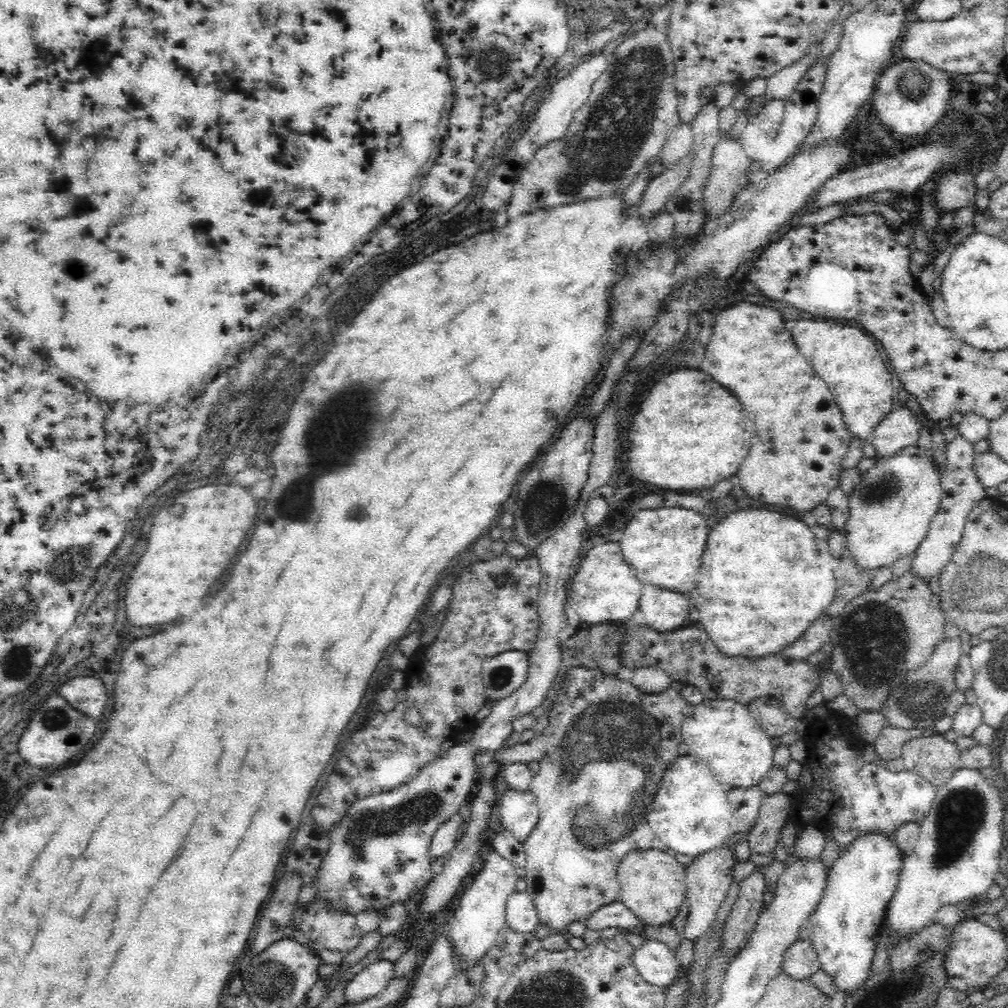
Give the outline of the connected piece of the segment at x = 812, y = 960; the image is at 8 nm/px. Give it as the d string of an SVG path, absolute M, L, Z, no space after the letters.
M798 938L785 950L781 972L792 979L808 979L820 968L817 952L810 939Z

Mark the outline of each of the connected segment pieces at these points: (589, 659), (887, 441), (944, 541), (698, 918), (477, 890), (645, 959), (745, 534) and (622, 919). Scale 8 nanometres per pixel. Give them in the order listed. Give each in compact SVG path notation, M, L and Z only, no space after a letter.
M612 623L583 626L581 631L566 639L559 646L562 649L562 672L588 666L588 668L598 670L606 675L618 674L619 668L622 667L618 661L620 638L622 638L620 628L612 626Z
M896 405L873 428L868 439L875 447L876 459L886 458L901 448L916 445L921 426L918 418L912 414L908 406Z
M958 435L944 448L946 451L946 474L941 475L940 480L942 483L940 508L930 522L928 532L916 550L911 564L912 572L918 573L926 581L938 576L941 568L949 563L956 545L962 538L968 514L980 500L986 497L984 485L980 483L980 479L974 471L974 458L977 455L974 452L974 444L969 443L962 435Z
M724 844L706 854L695 857L692 863L686 866L685 882L691 909L686 923L680 927L684 930L682 937L686 940L695 942L710 930L710 924L714 922L714 918L720 910L720 904L724 902L726 892L733 882L736 857L735 848L730 848Z
M494 849L485 857L484 865L480 872L476 874L472 884L463 890L463 894L459 898L458 905L451 909L452 916L448 920L448 928L445 933L450 937L450 941L456 945L456 953L460 957L460 969L471 967L478 964L488 949L494 944L498 931L506 924L505 910L507 898L517 891L516 883L518 876L516 876L516 866L512 861L505 856L500 855Z
M646 939L633 952L633 963L642 979L666 988L682 972L682 964L666 944Z
M764 509L734 510L722 524L710 530L698 586L694 590L700 612L698 624L702 624L722 655L762 659L782 653L786 646L802 639L802 632L808 628L810 620L821 617L820 612L835 597L835 569L828 564L828 556L828 544L816 538L810 527L799 519Z
M616 899L612 904L600 907L586 919L588 928L600 931L605 928L626 928L631 932L641 931L643 922L634 912Z

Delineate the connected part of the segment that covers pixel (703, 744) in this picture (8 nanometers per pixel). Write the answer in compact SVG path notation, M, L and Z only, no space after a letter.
M705 698L702 704L693 707L680 728L683 743L688 744L690 754L703 760L708 765L708 769L719 779L720 784L727 788L758 787L762 778L774 765L774 758L778 753L777 748L772 745L771 737L762 732L760 723L750 714L748 706L732 699Z

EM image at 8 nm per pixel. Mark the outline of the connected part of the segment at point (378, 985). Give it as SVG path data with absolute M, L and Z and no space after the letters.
M378 959L356 973L344 988L346 1004L360 1004L382 992L393 979L393 963Z

